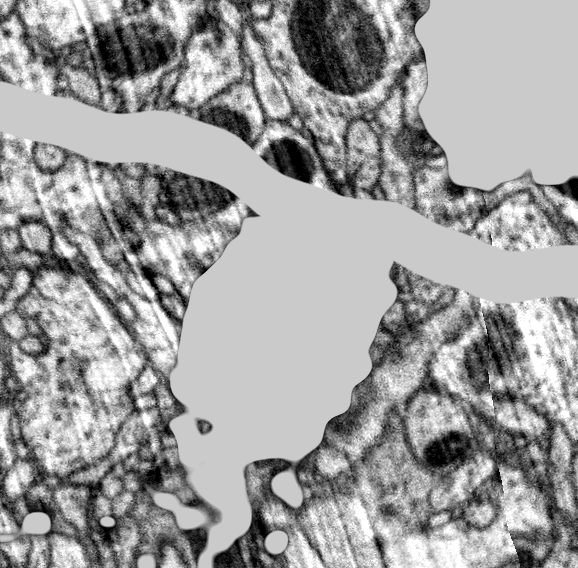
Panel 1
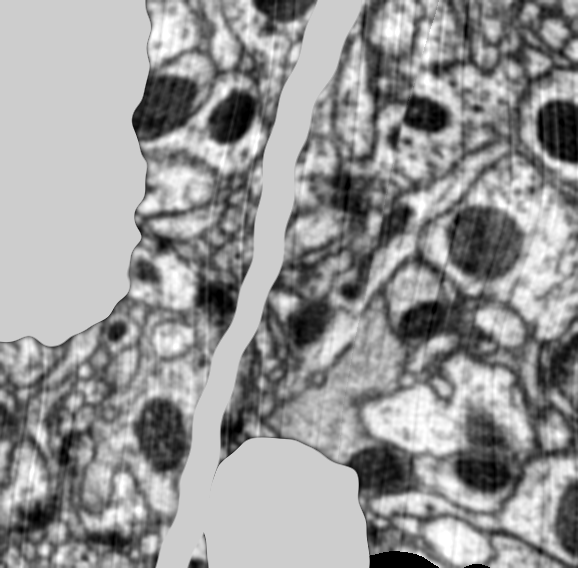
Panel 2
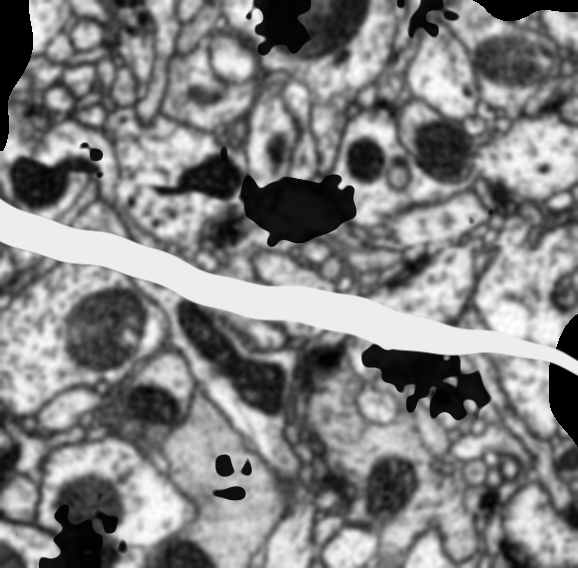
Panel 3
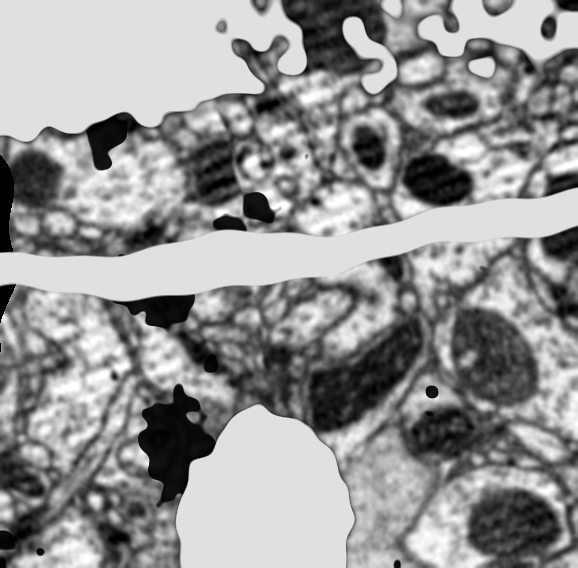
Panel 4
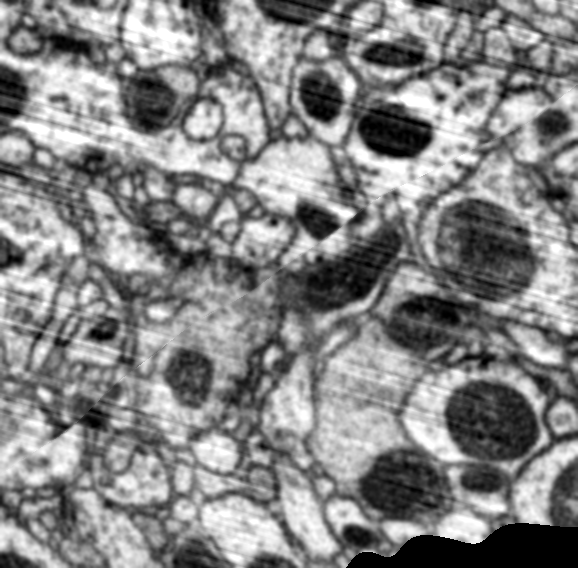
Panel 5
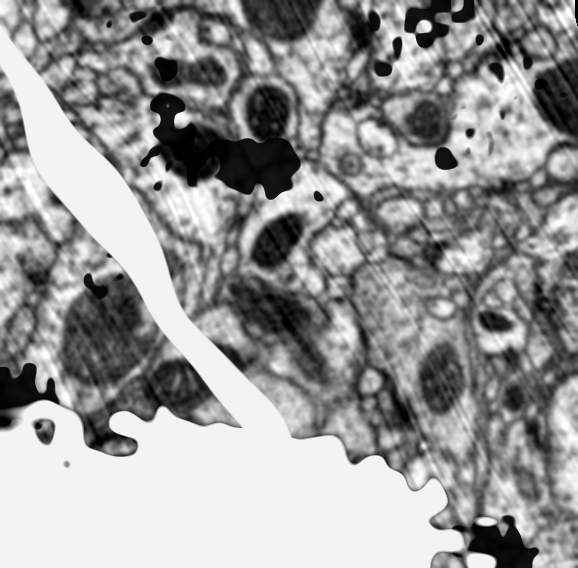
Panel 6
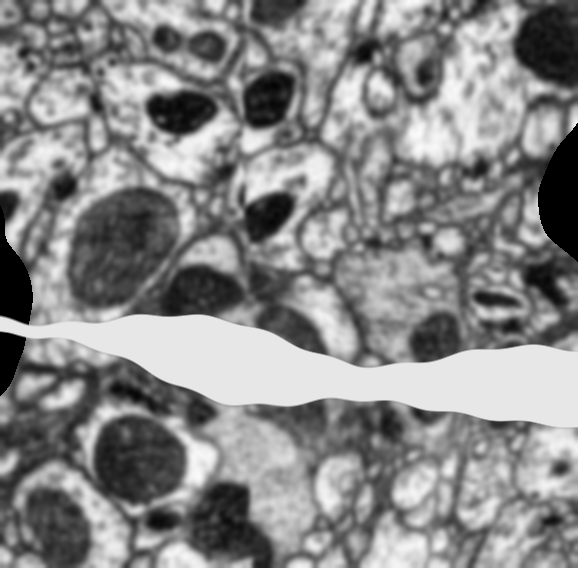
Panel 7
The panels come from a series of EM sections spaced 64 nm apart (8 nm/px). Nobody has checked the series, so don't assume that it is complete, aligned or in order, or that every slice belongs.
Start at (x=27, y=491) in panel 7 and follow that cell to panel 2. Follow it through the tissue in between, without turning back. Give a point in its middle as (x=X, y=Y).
(x=567, y=506)

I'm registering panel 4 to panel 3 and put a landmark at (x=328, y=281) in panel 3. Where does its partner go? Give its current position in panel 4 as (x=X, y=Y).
(x=276, y=322)

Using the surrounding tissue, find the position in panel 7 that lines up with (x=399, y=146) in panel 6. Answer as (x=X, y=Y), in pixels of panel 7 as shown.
(x=400, y=102)

